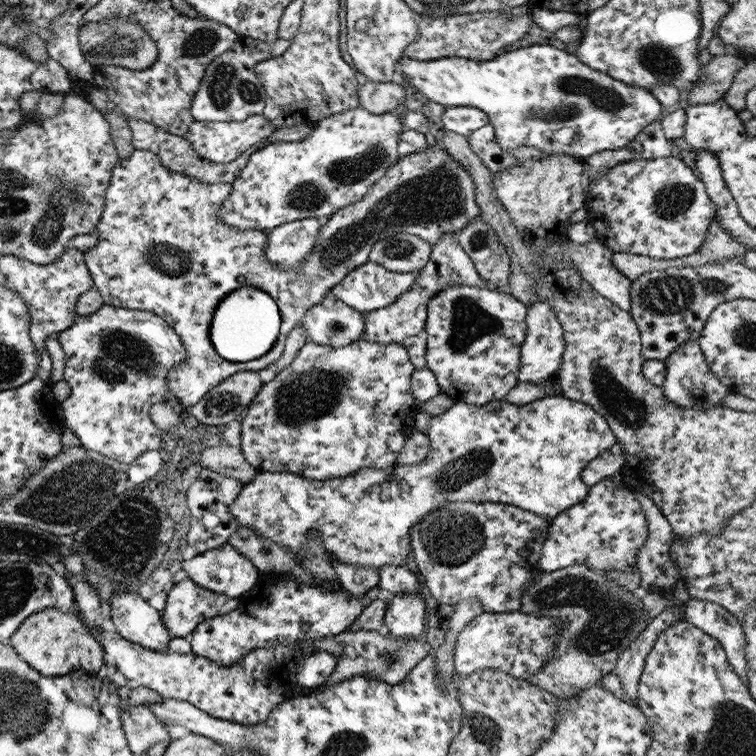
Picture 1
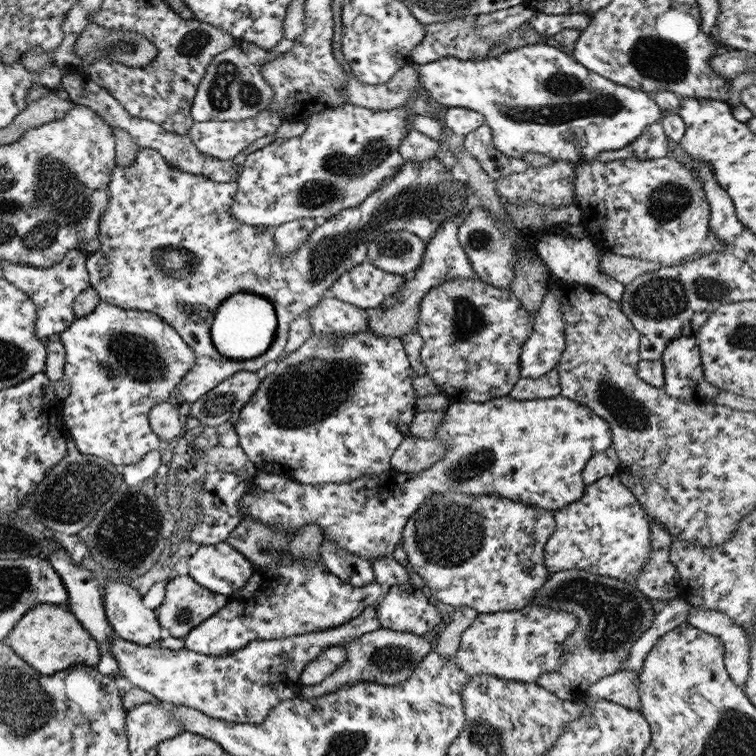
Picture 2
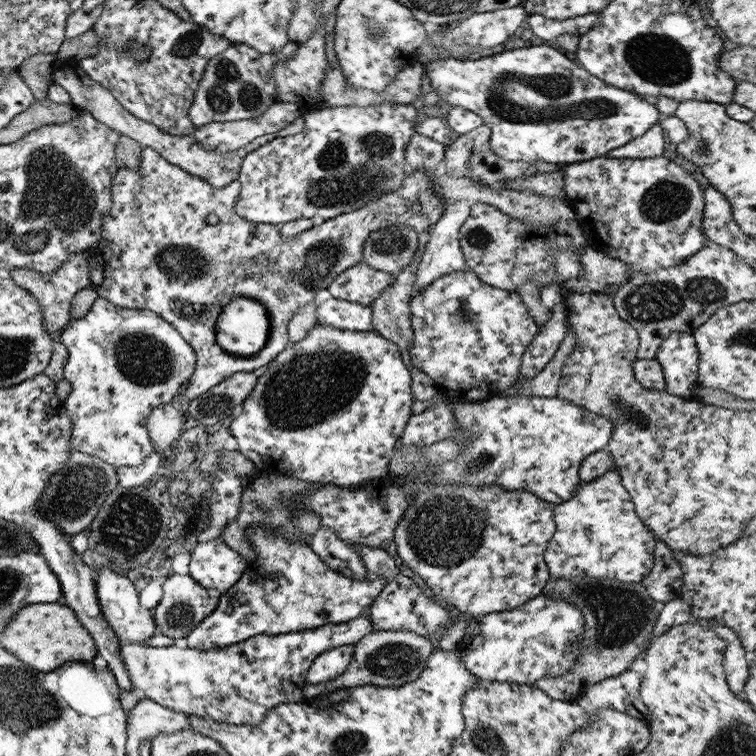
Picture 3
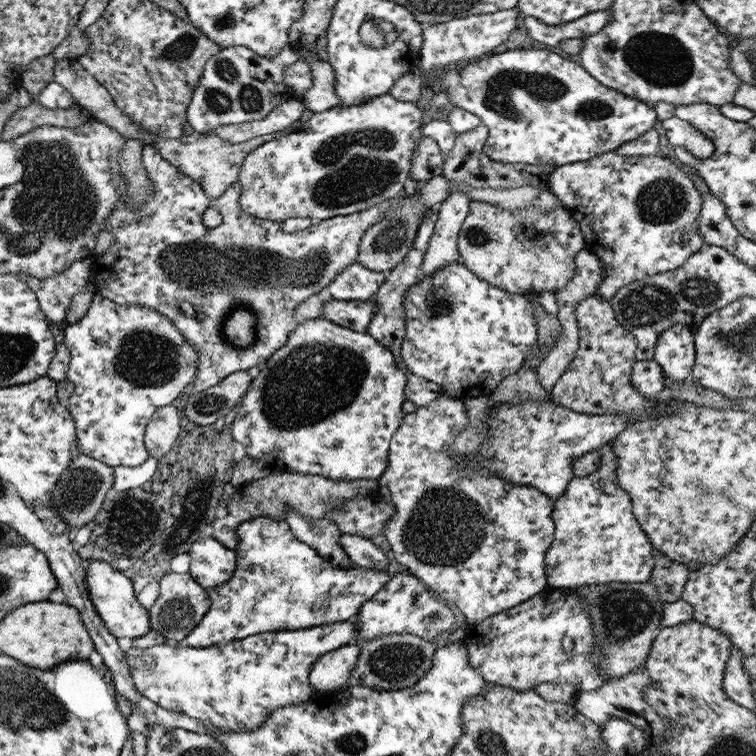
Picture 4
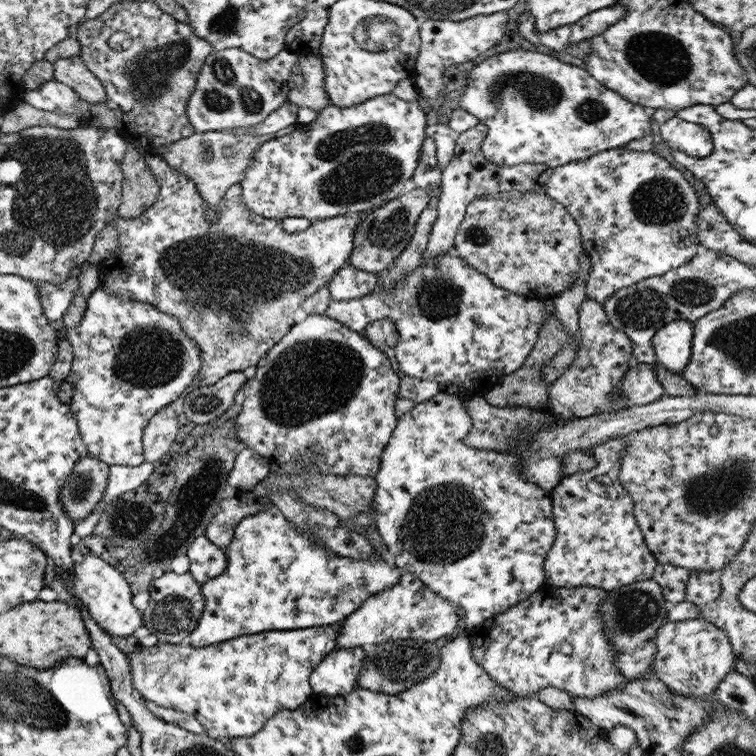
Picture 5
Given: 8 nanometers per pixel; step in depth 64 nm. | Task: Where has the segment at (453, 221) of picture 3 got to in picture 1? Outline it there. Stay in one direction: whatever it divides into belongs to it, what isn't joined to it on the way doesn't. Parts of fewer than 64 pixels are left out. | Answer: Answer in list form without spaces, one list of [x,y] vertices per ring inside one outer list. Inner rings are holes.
[[[453,232],[443,234],[435,244],[431,245],[431,254],[429,254],[427,264],[417,271],[417,279],[416,284],[408,292],[401,294],[393,304],[372,310],[364,315],[365,322],[361,333],[363,340],[385,346],[391,342],[401,343],[418,333],[422,334],[423,326],[425,326],[427,300],[435,298],[446,287],[464,285],[488,290],[495,289],[479,277],[472,260],[459,246],[456,234]]]

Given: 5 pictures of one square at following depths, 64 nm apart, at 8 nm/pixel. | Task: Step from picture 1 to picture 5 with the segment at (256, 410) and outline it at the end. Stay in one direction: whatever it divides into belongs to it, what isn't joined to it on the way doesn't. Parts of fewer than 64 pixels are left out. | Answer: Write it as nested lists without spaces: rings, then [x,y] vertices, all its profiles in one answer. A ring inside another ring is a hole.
[[[309,314],[296,319],[291,328],[283,335],[279,342],[275,342],[267,351],[263,358],[259,358],[255,368],[255,374],[251,378],[243,382],[239,390],[240,409],[235,417],[235,438],[242,442],[246,448],[253,450],[255,454],[263,456],[267,460],[269,466],[278,465],[281,462],[297,462],[299,458],[303,458],[305,462],[313,456],[313,452],[319,457],[315,457],[317,470],[321,475],[335,474],[337,476],[369,476],[373,477],[379,470],[379,456],[383,452],[383,446],[387,444],[391,432],[395,429],[398,415],[395,414],[395,396],[399,390],[399,375],[395,373],[395,369],[391,366],[391,361],[387,359],[387,355],[373,347],[363,334],[353,332],[346,326],[339,324],[335,320],[331,320],[325,314]]]

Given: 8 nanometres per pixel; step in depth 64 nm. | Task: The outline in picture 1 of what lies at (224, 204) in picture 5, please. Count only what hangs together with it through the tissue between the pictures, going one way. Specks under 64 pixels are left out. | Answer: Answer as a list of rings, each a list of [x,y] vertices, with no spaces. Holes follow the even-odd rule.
[[[428,143],[424,150],[400,156],[382,178],[367,188],[363,197],[339,208],[329,217],[328,222],[319,228],[313,250],[307,252],[295,272],[283,266],[275,268],[265,258],[263,249],[267,243],[267,233],[263,230],[235,230],[233,226],[218,222],[216,213],[230,189],[230,184],[203,185],[187,175],[171,173],[163,169],[153,152],[135,149],[128,158],[118,160],[112,169],[110,184],[104,194],[103,211],[96,226],[97,243],[90,250],[82,252],[95,290],[101,295],[104,304],[153,313],[177,334],[185,350],[185,359],[177,363],[177,368],[167,370],[167,388],[177,398],[183,412],[232,374],[239,371],[257,372],[274,363],[281,355],[286,335],[300,322],[305,311],[328,296],[331,288],[341,283],[347,272],[367,262],[369,250],[377,240],[395,233],[407,233],[433,245],[443,234],[456,234],[480,216],[468,170],[445,150],[434,148],[432,143]],[[243,286],[257,288],[273,298],[281,315],[280,328],[269,352],[252,361],[231,362],[217,356],[209,340],[209,325],[216,304]]]

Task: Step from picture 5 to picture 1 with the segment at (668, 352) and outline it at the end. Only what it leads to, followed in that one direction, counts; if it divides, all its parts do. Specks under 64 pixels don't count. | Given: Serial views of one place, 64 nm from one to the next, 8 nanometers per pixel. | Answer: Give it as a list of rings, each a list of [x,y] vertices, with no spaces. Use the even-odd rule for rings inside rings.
[[[697,341],[683,342],[683,344],[675,346],[675,350],[671,350],[671,354],[663,362],[665,372],[660,388],[663,396],[671,404],[675,404],[679,408],[693,408],[693,410],[707,410],[711,406],[721,406],[723,396],[728,393],[728,390],[711,373]]]

